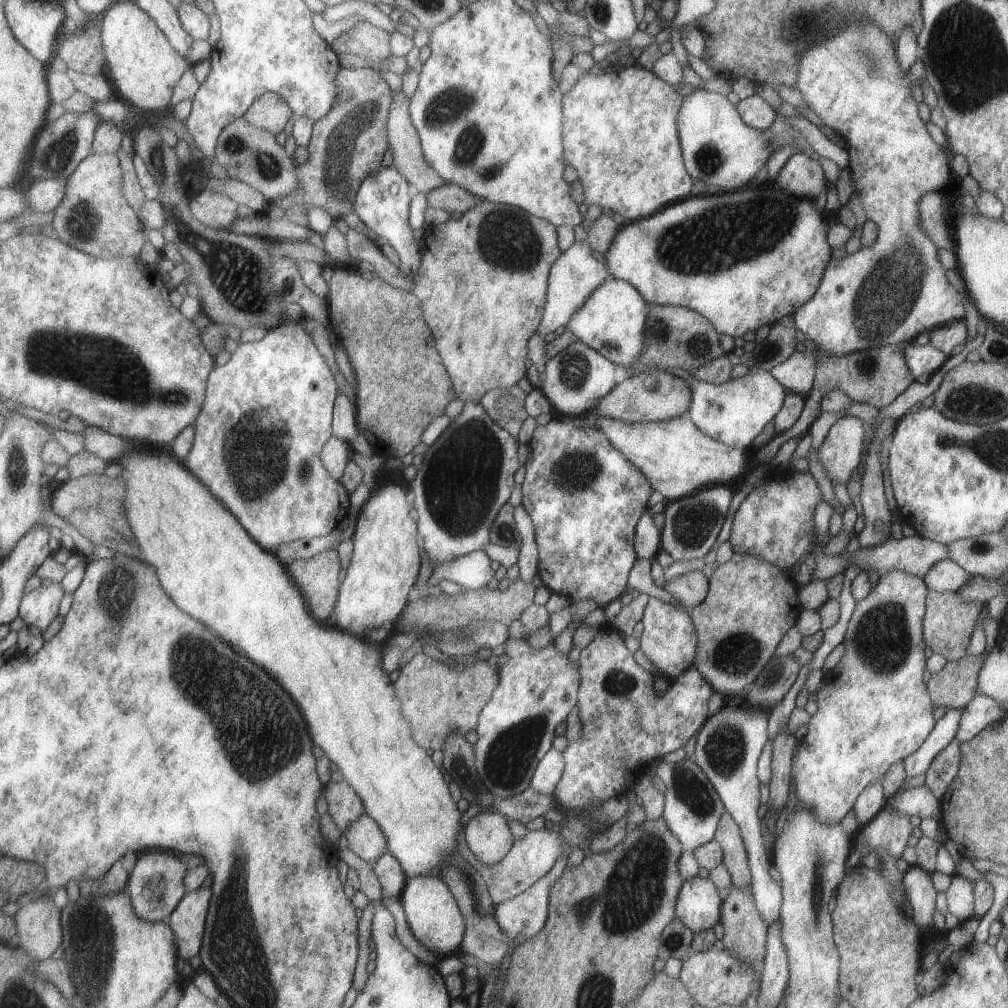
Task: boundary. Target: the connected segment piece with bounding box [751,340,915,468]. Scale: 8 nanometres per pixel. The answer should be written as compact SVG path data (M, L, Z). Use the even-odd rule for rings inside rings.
M811 340L805 342L805 347L808 351L812 350L812 354L816 354L818 362L816 362L814 385L812 385L812 390L807 392L805 396L805 405L802 414L790 427L790 430L782 434L777 433L775 438L761 449L752 450L752 468L756 468L756 466L762 463L771 462L780 447L791 438L796 438L800 441L805 436L809 432L810 426L814 424L814 420L820 416L822 410L821 402L830 390L842 390L844 394L851 397L853 402L871 404L880 410L892 404L915 381L915 378L910 374L910 368L906 366L906 358L904 358L901 344L867 348L866 350L844 354L844 356L826 354L826 352L818 350L816 342L812 342Z

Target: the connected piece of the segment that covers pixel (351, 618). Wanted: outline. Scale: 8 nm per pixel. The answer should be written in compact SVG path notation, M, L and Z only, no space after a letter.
M381 480L372 491L370 499L364 504L354 534L355 557L352 566L347 571L347 577L342 583L340 600L333 618L329 620L331 626L340 626L342 630L348 630L356 636L368 637L370 632L380 628L389 628L398 623L406 610L406 607L414 597L410 594L418 584L420 570L422 570L422 556L424 543L419 529L419 521L415 512L415 503L412 500L411 490L406 490L400 484L390 484Z

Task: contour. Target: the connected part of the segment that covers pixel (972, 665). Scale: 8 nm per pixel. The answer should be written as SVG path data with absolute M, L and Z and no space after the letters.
M987 654L968 655L956 662L947 662L939 672L931 674L927 687L936 706L948 709L964 708L976 696L976 675L982 666L982 660Z

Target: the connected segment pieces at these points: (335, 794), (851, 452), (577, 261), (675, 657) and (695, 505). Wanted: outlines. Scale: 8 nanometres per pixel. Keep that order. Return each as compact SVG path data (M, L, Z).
M345 778L340 782L330 782L325 788L326 800L330 803L330 815L342 834L348 834L348 828L358 822L367 813L362 796L358 794Z
M854 415L840 416L817 452L832 484L848 484L862 460L865 424Z
M588 239L578 240L568 252L563 253L562 258L554 264L552 269L549 299L547 304L546 318L542 322L539 334L544 338L550 332L556 332L558 328L564 326L568 328L574 314L586 306L586 300L590 294L602 286L603 282L610 276L610 270L607 265L598 261L592 256L592 250Z
M650 597L643 612L641 646L645 658L649 659L658 674L672 681L694 665L697 647L697 632L691 613L676 602L669 604L668 598Z
M718 484L702 488L692 496L667 502L663 512L665 525L661 530L661 548L675 561L690 562L696 558L705 558L716 544L735 490L733 486Z

